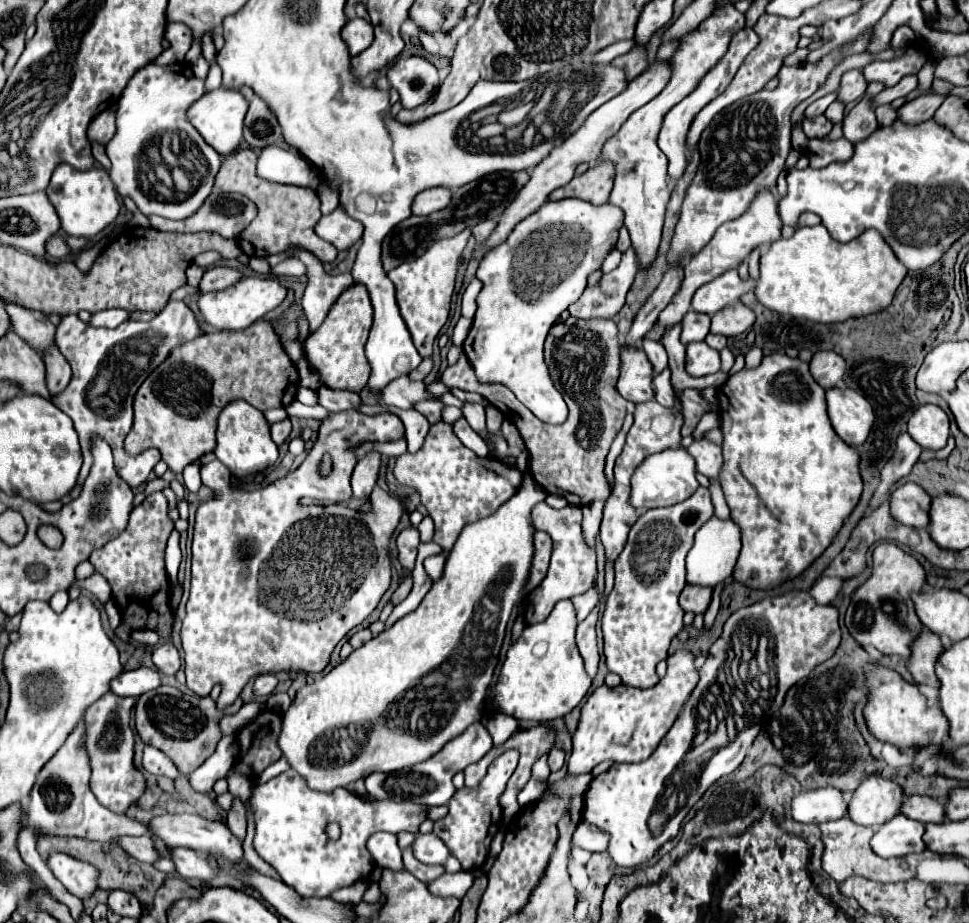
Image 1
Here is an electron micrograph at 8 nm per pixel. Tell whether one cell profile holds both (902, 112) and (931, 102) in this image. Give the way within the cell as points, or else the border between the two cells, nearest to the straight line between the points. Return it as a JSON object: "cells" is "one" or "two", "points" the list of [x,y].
{"cells":"one","points":[[916,108]]}

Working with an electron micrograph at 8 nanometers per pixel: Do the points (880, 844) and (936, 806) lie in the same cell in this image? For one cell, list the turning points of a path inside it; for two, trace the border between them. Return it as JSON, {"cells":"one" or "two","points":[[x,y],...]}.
{"cells":"two","points":[[900,812],[903,815],[905,815],[905,817],[910,817],[911,819],[914,819],[915,821],[919,821],[919,823],[924,824]]}

